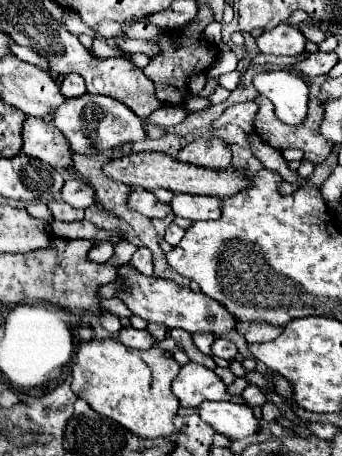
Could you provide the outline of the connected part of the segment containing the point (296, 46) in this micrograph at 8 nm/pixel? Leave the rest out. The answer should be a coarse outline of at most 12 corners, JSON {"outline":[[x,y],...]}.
{"outline":[[289,24],[257,38],[263,54],[297,56],[305,36]]}

